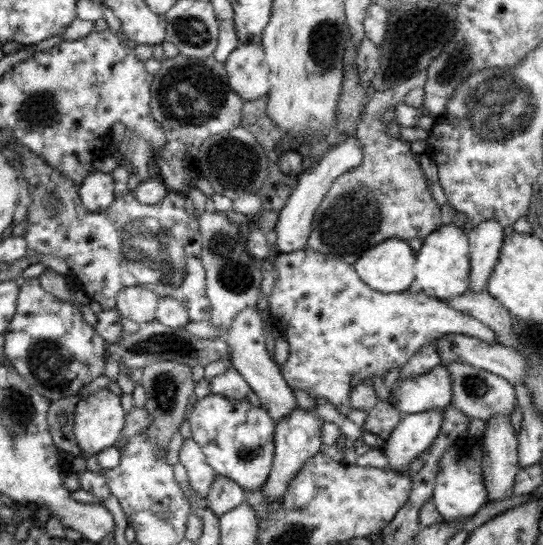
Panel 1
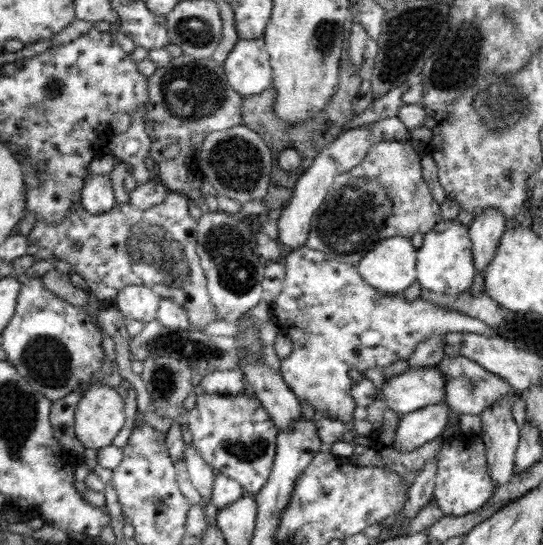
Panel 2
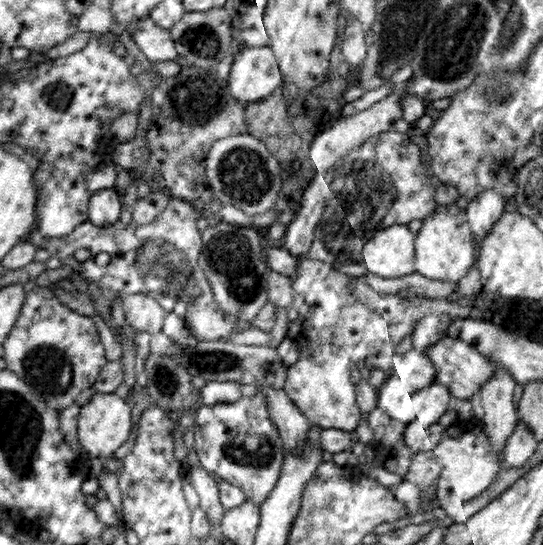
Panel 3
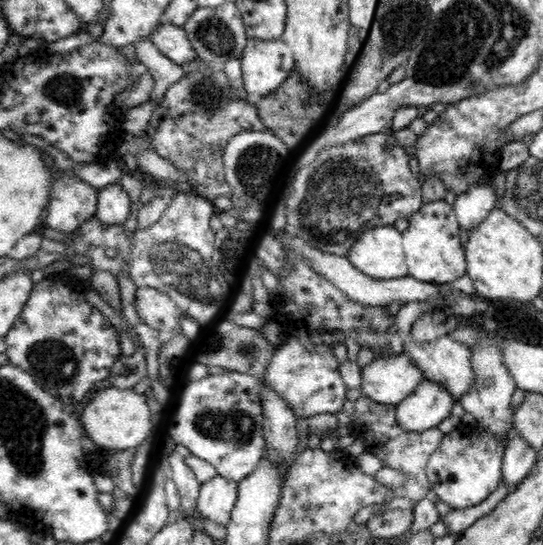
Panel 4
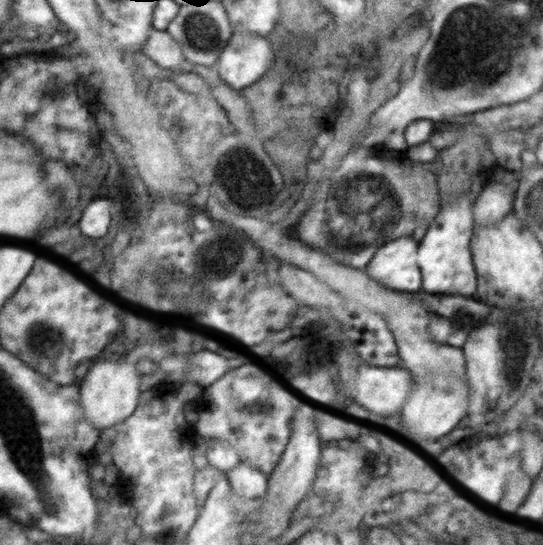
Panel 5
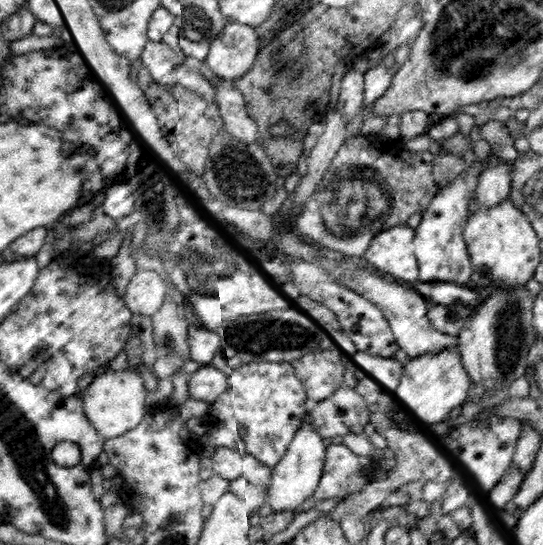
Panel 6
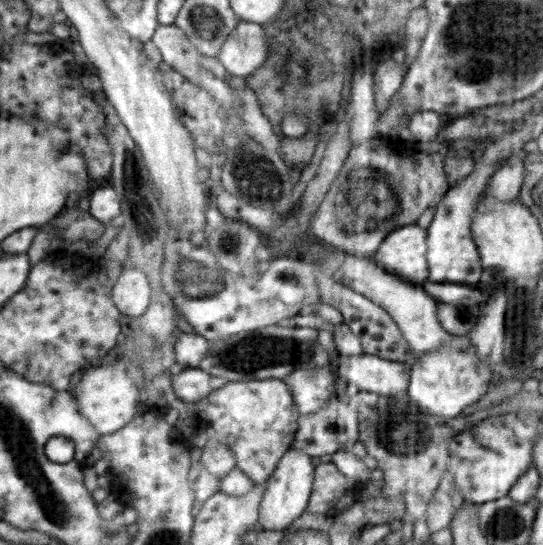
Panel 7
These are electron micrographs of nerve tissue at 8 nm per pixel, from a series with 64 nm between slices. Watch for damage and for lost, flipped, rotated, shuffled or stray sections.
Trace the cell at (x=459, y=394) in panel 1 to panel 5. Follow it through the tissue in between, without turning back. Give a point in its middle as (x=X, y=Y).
(x=421, y=355)

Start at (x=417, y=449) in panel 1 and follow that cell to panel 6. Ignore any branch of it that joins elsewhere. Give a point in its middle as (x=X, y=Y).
(x=431, y=387)

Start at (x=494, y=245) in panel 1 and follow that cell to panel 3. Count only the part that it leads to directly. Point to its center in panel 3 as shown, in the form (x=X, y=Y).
(x=484, y=213)

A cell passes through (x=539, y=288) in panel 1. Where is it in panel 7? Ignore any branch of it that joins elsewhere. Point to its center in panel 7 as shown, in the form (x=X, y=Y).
(x=511, y=240)

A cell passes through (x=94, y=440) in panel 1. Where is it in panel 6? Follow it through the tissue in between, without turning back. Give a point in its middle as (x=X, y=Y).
(x=114, y=402)

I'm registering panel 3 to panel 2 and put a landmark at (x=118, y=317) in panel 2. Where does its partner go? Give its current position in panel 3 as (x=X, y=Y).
(x=122, y=327)

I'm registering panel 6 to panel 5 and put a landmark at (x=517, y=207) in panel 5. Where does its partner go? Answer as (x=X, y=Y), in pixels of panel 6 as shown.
(x=512, y=197)

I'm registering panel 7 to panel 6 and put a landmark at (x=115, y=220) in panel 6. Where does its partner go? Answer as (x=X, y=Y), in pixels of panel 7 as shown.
(x=101, y=222)

